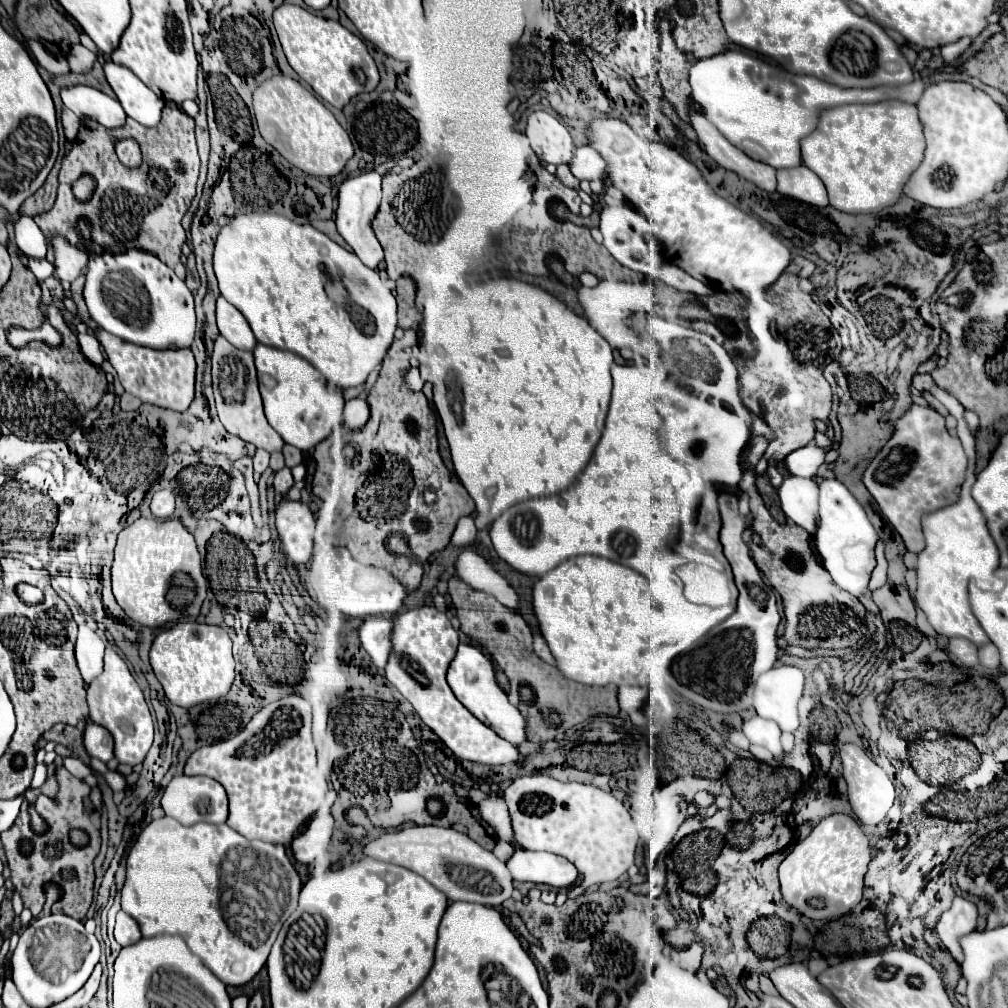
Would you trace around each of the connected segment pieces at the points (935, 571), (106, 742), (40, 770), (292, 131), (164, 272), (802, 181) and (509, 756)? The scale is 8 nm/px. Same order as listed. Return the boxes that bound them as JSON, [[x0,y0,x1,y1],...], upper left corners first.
[[917,385,999,645],[83,721,113,763],[30,765,48,789],[253,75,353,177],[83,249,195,349],[777,165,827,207],[385,605,519,765]]

